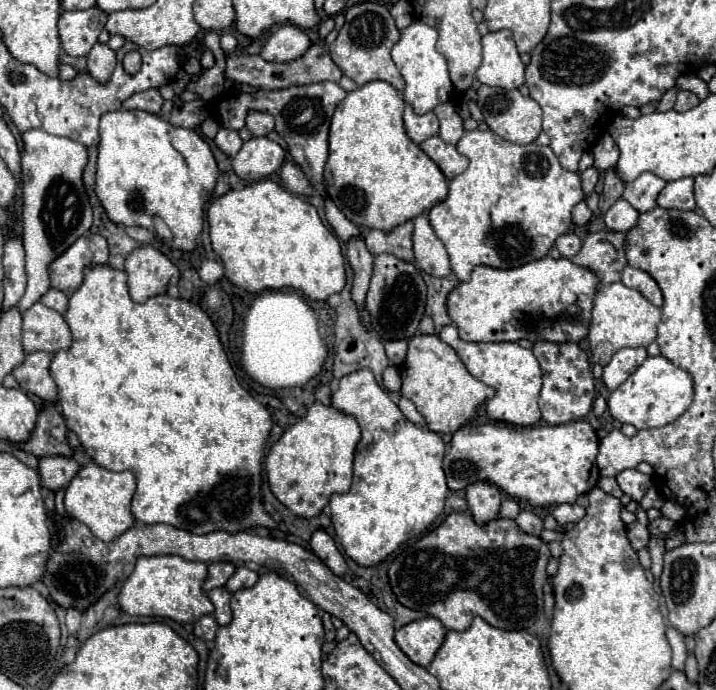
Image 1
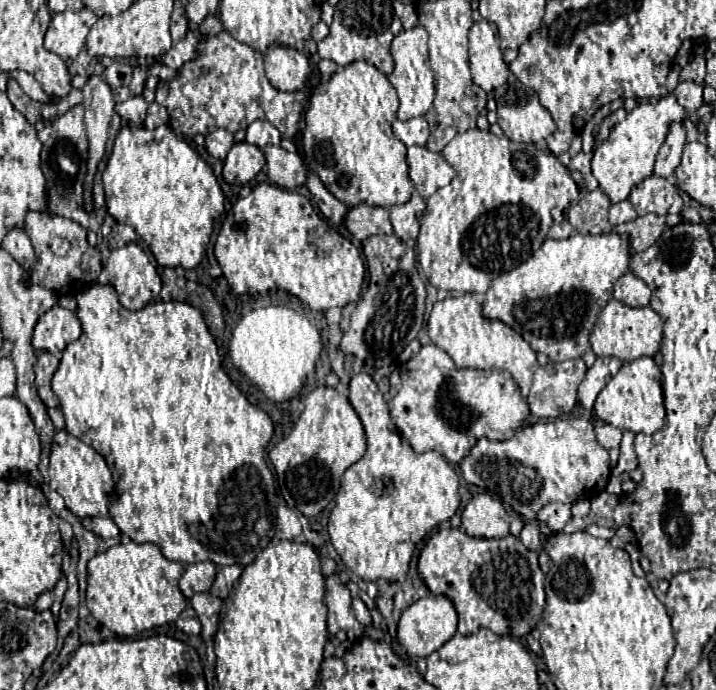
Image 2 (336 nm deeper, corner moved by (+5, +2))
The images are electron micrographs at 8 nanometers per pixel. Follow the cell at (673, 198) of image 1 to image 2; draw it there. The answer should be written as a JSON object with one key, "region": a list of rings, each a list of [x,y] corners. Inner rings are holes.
{"region":[[[647,177],[643,183],[639,183],[639,187],[631,191],[629,201],[635,207],[637,215],[677,214],[683,208],[682,198],[674,182],[659,177]]]}

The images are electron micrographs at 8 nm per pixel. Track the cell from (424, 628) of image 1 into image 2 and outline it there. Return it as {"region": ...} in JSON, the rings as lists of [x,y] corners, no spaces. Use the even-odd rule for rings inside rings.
{"region":[[[427,595],[415,601],[411,607],[407,607],[401,613],[397,625],[397,641],[401,643],[401,647],[409,657],[429,657],[443,643],[447,643],[455,633],[457,633],[457,613],[453,603],[443,595]]]}

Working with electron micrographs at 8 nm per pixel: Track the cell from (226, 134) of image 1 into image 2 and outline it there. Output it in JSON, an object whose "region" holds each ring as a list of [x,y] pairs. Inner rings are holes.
{"region":[[[215,129],[213,133],[209,133],[205,137],[205,149],[209,155],[213,155],[215,159],[225,159],[231,145],[233,145],[233,133],[229,133],[227,129]]]}

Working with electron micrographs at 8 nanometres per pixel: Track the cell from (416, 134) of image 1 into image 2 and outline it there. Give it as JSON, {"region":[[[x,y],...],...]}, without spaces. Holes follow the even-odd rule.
{"region":[[[413,117],[409,121],[393,121],[393,133],[399,141],[403,141],[407,147],[411,145],[425,145],[429,139],[429,125],[425,117]]]}

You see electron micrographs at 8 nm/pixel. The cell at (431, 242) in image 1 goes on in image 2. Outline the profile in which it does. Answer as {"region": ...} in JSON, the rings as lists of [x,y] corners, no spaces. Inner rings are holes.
{"region":[[[415,193],[411,197],[411,201],[403,203],[403,205],[395,205],[391,209],[391,223],[395,229],[395,235],[405,241],[405,243],[413,243],[419,235],[419,215],[425,211],[425,201]]]}

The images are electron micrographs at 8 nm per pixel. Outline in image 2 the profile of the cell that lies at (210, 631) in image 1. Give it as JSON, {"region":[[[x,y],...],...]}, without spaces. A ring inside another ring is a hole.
{"region":[[[187,605],[187,609],[179,615],[177,627],[187,635],[201,635],[201,623],[199,623],[199,619],[197,619],[191,605]]]}

